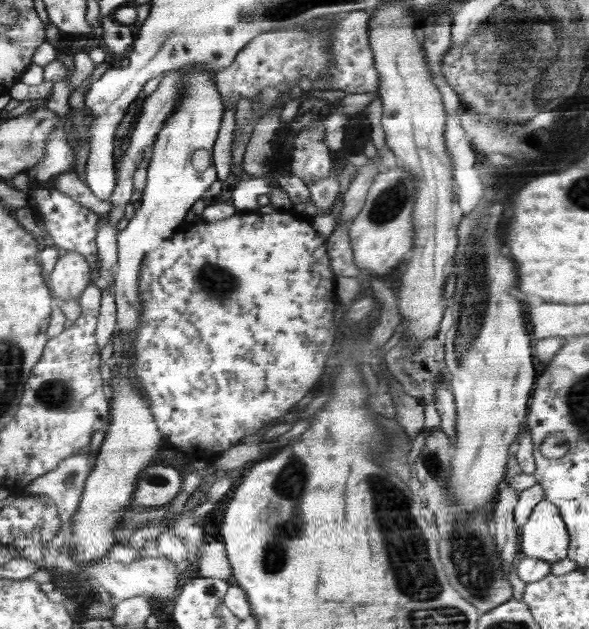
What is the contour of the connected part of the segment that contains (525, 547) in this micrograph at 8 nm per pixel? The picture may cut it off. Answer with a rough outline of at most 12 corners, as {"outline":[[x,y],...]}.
{"outline":[[541,500],[521,528],[521,550],[555,564],[570,533],[555,503]]}

